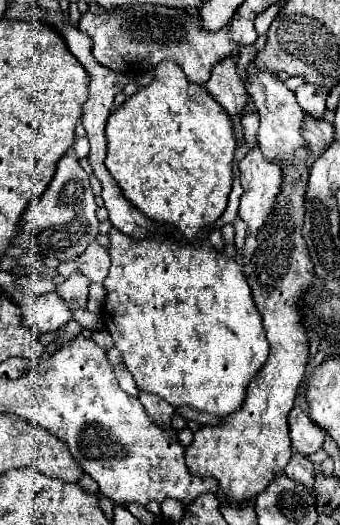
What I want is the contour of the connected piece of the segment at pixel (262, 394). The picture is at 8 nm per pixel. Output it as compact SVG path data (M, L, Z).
M301 150L295 154L293 166L283 166L283 190L277 196L275 214L271 216L271 222L259 230L253 236L247 236L243 246L243 272L249 280L249 286L253 290L253 300L257 304L257 310L263 316L263 326L267 330L269 340L269 360L257 374L257 378L247 388L247 398L241 406L241 410L233 412L231 416L223 418L221 426L201 426L191 446L185 450L185 462L193 476L199 478L213 478L217 480L217 494L221 500L227 500L231 504L245 504L249 500L255 500L259 492L263 492L275 476L279 476L291 458L291 440L289 440L289 424L287 416L293 408L293 400L299 388L299 382L305 378L305 364L309 360L309 342L303 326L299 324L299 312L297 302L301 294L313 284L313 262L309 258L305 240L301 236L303 228L303 212L305 212L305 188L309 178L309 168L313 164L313 156L309 150Z

